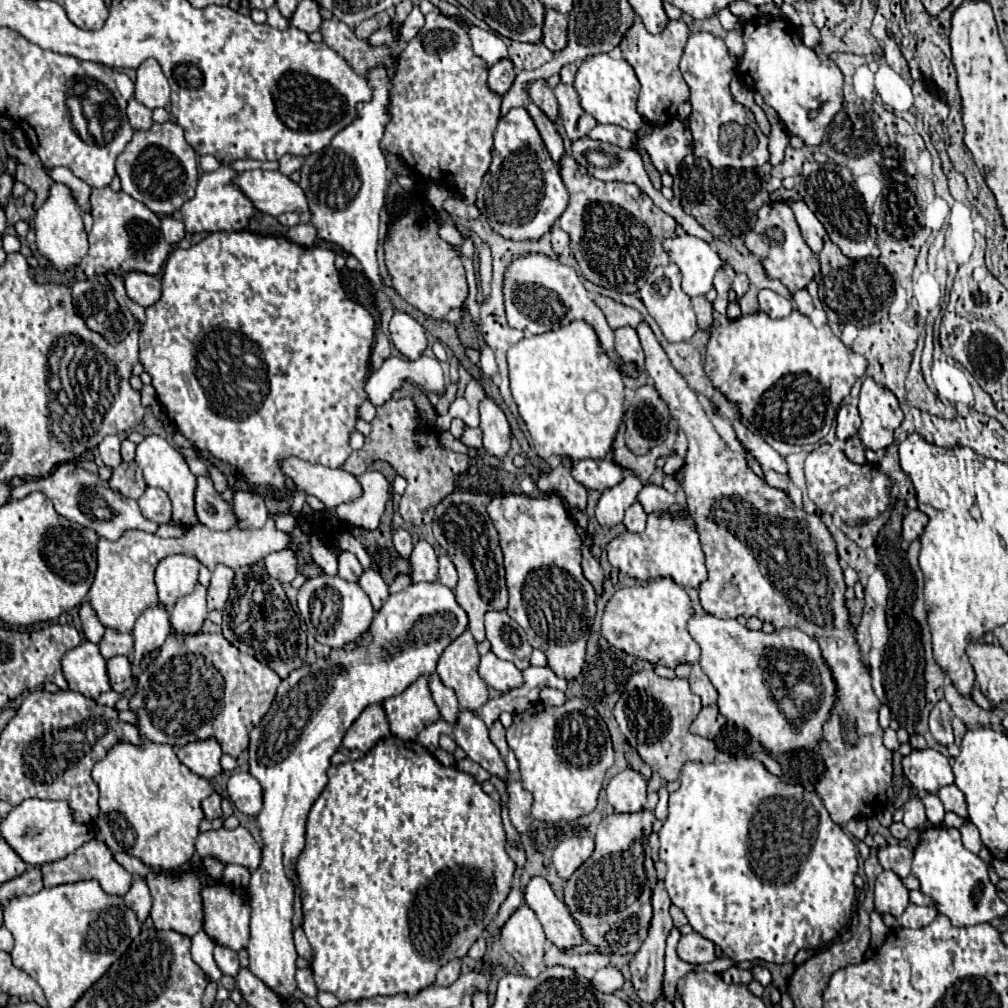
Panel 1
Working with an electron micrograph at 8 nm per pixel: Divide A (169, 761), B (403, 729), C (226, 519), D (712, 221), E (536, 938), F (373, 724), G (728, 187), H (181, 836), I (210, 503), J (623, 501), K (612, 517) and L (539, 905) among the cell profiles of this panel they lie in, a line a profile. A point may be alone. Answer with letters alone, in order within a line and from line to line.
A H
B
C I
D G
E
F
J K
L

